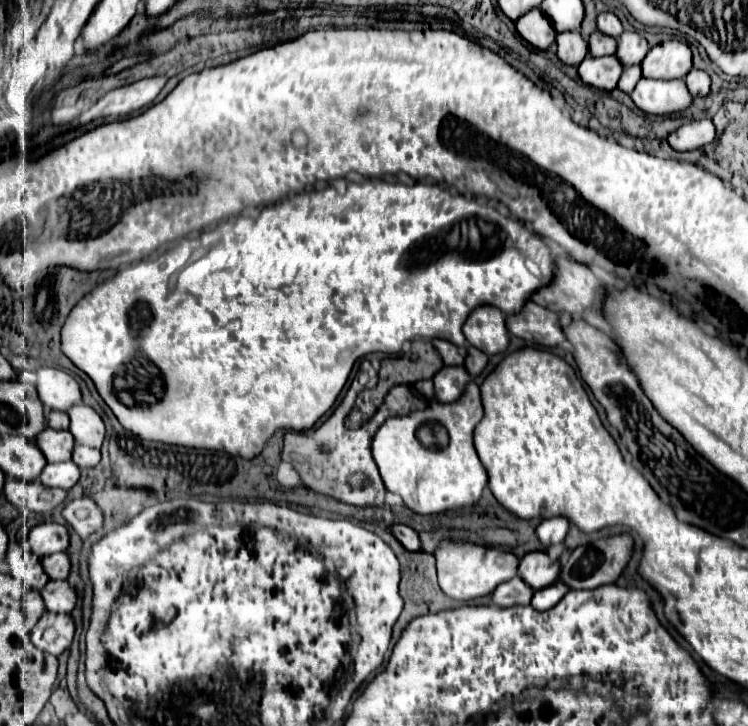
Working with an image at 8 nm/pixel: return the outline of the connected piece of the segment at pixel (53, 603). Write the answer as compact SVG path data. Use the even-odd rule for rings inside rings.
M49 580L41 596L51 612L71 612L77 604L77 592L67 580Z

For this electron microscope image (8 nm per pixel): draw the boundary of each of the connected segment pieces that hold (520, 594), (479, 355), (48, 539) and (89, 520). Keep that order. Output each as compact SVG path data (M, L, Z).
M515 576L513 580L499 584L493 590L491 598L493 598L493 604L497 604L501 608L509 608L509 606L515 606L515 604L527 606L527 604L531 604L533 590L519 576Z
M469 346L467 348L467 358L465 358L465 370L475 378L475 376L479 376L481 372L483 372L483 368L487 366L487 356L483 354L483 352L479 352L477 348L473 348L473 346Z
M47 522L39 524L29 534L29 544L37 556L49 556L55 552L65 552L69 548L69 532L63 524Z
M93 498L69 500L63 506L63 516L81 538L89 538L93 532L103 528L103 512L97 508Z

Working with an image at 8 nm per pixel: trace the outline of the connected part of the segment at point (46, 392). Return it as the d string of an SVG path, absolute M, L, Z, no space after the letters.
M41 368L37 370L37 394L41 402L49 410L67 412L75 404L81 402L79 384L65 372L57 368Z

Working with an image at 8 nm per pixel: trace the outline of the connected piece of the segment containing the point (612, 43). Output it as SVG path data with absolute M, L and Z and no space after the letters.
M593 32L589 38L589 52L591 56L611 56L617 52L617 40L603 32Z

